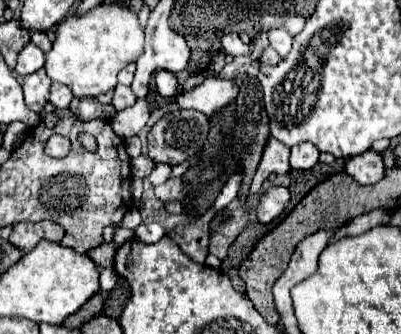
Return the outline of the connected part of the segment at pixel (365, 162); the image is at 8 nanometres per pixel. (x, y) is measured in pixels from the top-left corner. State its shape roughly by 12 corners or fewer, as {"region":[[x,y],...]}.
{"region":[[381,152],[349,158],[345,172],[359,184],[377,184],[385,176]]}

